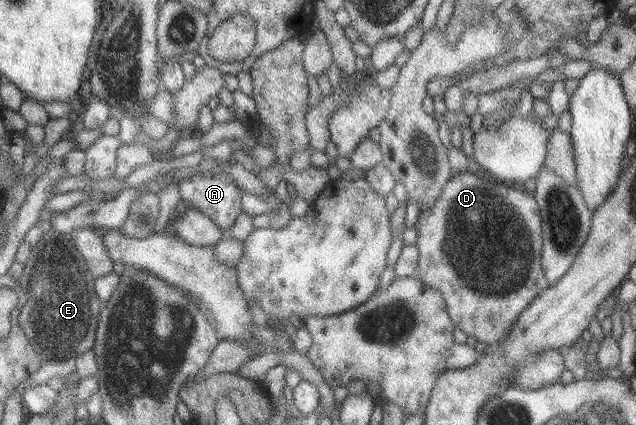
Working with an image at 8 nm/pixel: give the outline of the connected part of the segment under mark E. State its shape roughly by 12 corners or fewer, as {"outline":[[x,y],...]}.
{"outline":[[41,230],[17,321],[43,362],[92,345],[102,303],[71,236]]}

